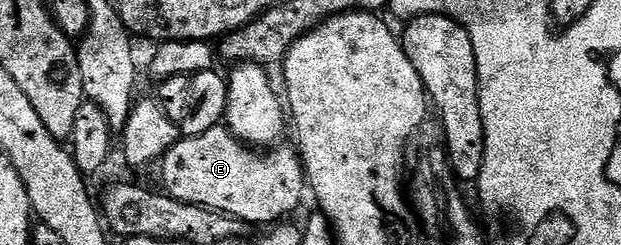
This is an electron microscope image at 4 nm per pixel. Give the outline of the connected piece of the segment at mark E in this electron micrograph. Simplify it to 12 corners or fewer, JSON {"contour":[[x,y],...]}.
{"contour":[[226,126],[183,136],[158,165],[181,202],[274,226],[303,200],[294,147]]}

